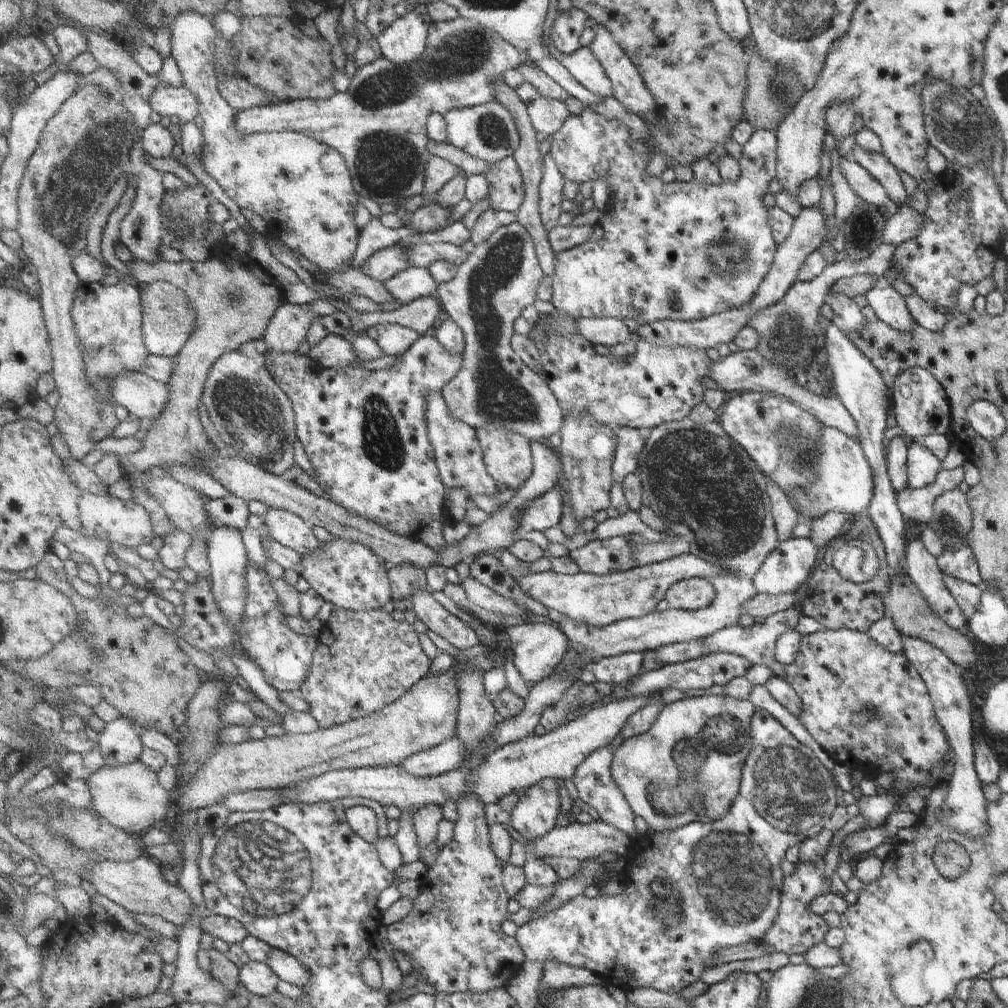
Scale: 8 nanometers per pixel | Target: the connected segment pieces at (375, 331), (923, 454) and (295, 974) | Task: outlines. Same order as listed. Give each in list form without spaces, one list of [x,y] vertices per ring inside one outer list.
[[[381,324],[366,333],[385,355],[406,354],[420,336],[411,328],[397,324]]]
[[[920,440],[915,443],[914,441],[909,441],[906,449],[906,486],[908,489],[921,489],[935,480],[937,472],[940,470],[940,461],[930,454],[926,448],[924,440]]]
[[[278,949],[270,951],[268,960],[265,962],[279,979],[303,988],[308,985],[310,971],[302,966],[291,954]]]

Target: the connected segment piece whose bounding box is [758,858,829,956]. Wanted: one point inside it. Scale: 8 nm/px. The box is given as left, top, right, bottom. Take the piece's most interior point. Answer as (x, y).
(795, 930)

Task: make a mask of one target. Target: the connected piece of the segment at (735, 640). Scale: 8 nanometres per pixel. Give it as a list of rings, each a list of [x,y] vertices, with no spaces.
[[[796,604],[788,610],[778,611],[775,612],[775,614],[766,617],[760,625],[753,624],[749,627],[741,627],[736,624],[726,627],[703,639],[699,639],[702,643],[702,654],[732,653],[737,657],[744,659],[749,665],[765,664],[765,666],[769,666],[773,671],[774,676],[782,679],[784,677],[784,666],[779,665],[774,660],[774,643],[781,634],[794,629],[800,615],[800,607]]]

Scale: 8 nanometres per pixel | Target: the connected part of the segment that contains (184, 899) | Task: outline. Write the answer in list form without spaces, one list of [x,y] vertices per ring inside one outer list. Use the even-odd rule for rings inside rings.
[[[144,853],[135,861],[101,861],[93,864],[83,879],[89,880],[107,898],[126,908],[129,913],[157,915],[175,924],[180,929],[185,926],[193,911],[191,898],[181,886],[166,882],[161,873],[161,865]]]

